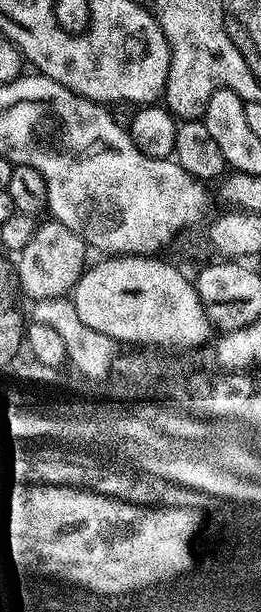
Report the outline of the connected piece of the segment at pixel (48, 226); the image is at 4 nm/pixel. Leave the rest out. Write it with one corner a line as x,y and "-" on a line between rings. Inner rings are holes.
46,221
36,225
29,244
25,244
17,256
19,289
26,297
28,294
31,300
70,295
89,262
89,247
82,236
61,222

